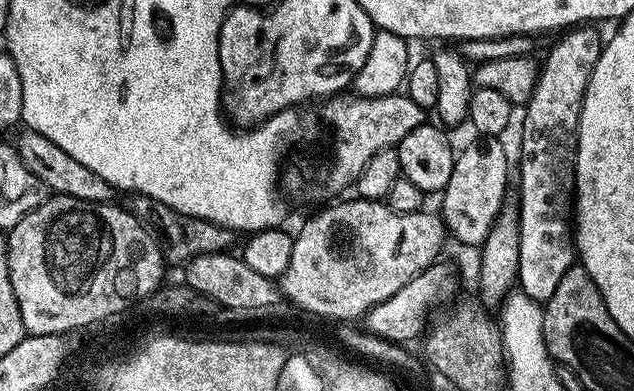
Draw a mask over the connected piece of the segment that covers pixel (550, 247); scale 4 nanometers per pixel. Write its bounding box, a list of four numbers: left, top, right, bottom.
[517,25,604,305]

